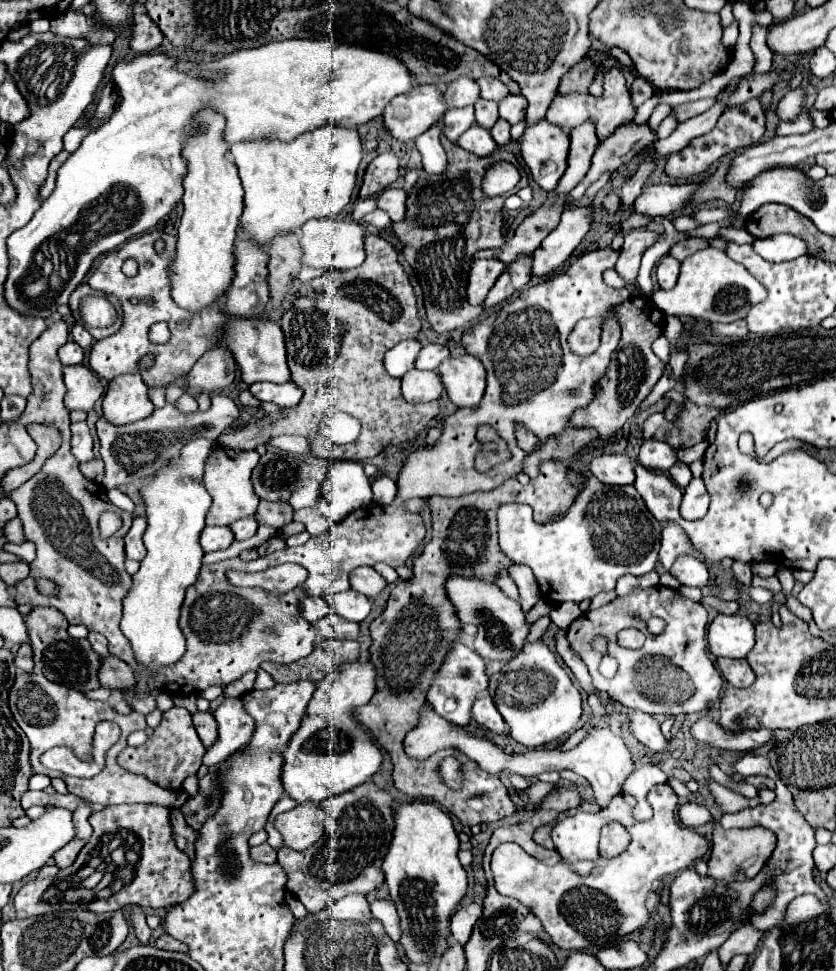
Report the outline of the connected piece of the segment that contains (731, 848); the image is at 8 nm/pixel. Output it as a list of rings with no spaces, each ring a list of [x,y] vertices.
[[[720,824],[714,826],[714,838],[712,838],[712,854],[708,860],[708,876],[714,880],[724,882],[736,882],[744,878],[754,878],[768,862],[776,848],[776,836],[774,832],[766,828],[746,828],[746,830],[724,830]]]

